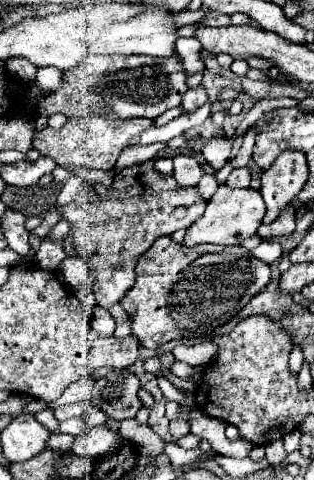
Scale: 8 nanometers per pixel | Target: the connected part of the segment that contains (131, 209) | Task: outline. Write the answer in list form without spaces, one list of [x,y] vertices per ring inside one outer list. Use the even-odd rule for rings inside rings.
[[[149,169],[149,171],[141,173],[141,175],[137,175],[135,183],[129,185],[129,187],[123,187],[123,189],[107,187],[107,195],[97,193],[93,187],[91,187],[91,191],[97,195],[99,201],[91,201],[89,193],[81,193],[71,203],[63,205],[61,217],[69,221],[71,233],[73,233],[73,243],[75,243],[77,251],[81,253],[83,261],[93,267],[93,271],[97,275],[95,277],[97,303],[101,307],[111,307],[113,303],[119,303],[121,297],[125,295],[125,291],[129,291],[133,287],[133,283],[135,283],[135,265],[137,265],[139,255],[143,255],[153,245],[153,241],[157,237],[171,235],[177,229],[191,227],[201,217],[201,213],[205,211],[207,201],[201,197],[197,187],[181,187],[181,185],[177,185],[173,175],[163,175],[157,169]],[[175,207],[185,207],[187,215],[183,219],[177,219],[173,215]]]

